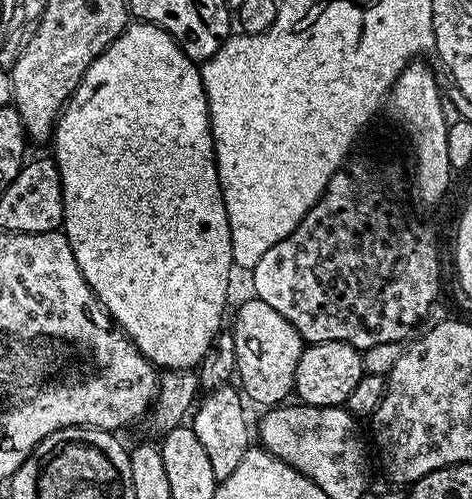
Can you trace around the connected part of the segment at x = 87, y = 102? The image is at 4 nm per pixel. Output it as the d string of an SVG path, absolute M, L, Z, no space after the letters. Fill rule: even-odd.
M142 21L128 22L127 28L104 49L103 54L93 60L89 69L85 69L79 88L71 94L67 106L63 108L55 124L54 143L53 158L59 167L63 186L61 230L73 249L73 257L77 261L77 269L81 269L81 277L85 277L99 304L111 314L115 324L129 336L136 349L150 363L155 364L156 368L167 373L183 373L188 369L198 368L211 350L211 342L219 336L224 326L223 310L227 307L227 290L231 287L231 271L233 272L229 217L215 164L211 114L200 64L187 56L179 48L178 41L165 29Z

